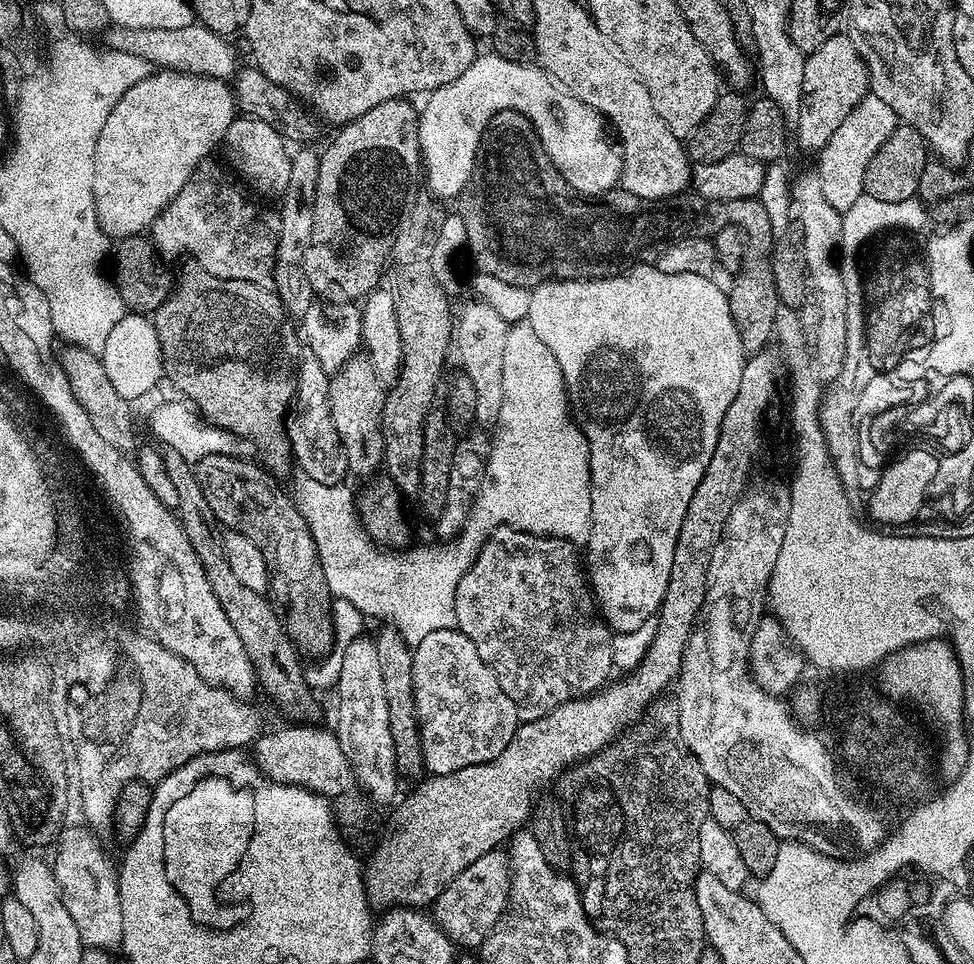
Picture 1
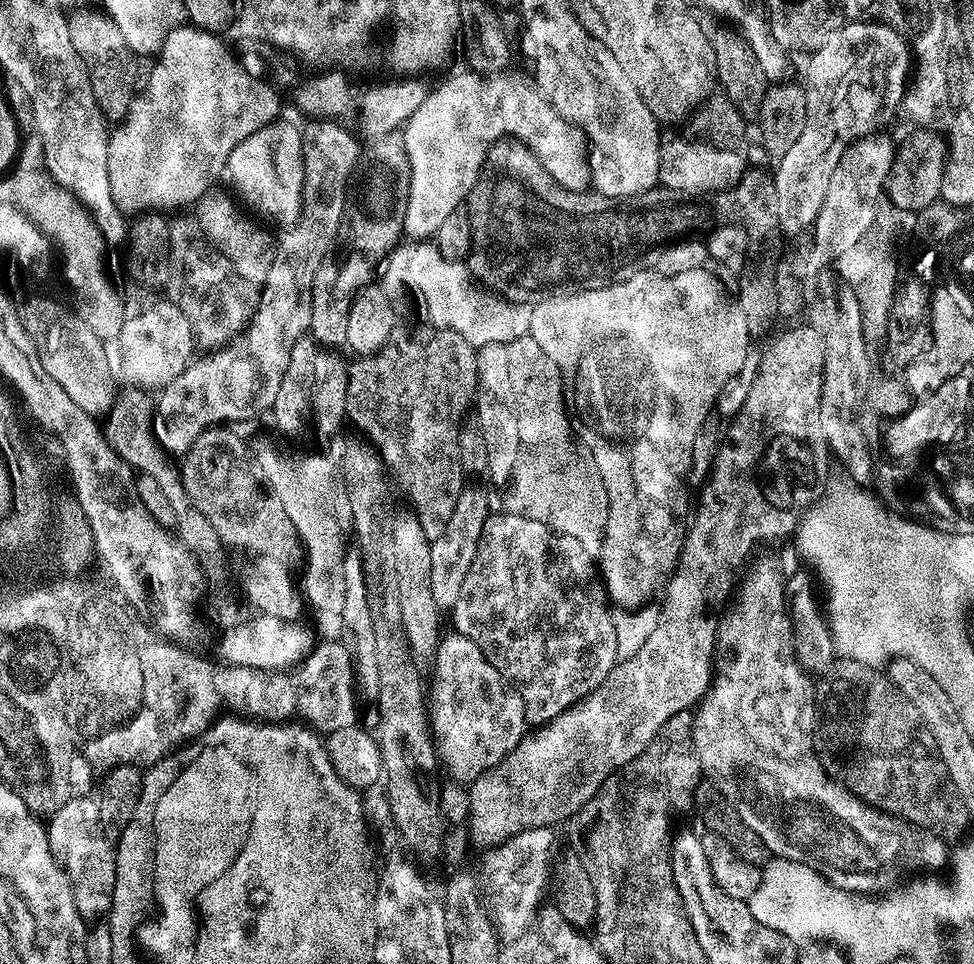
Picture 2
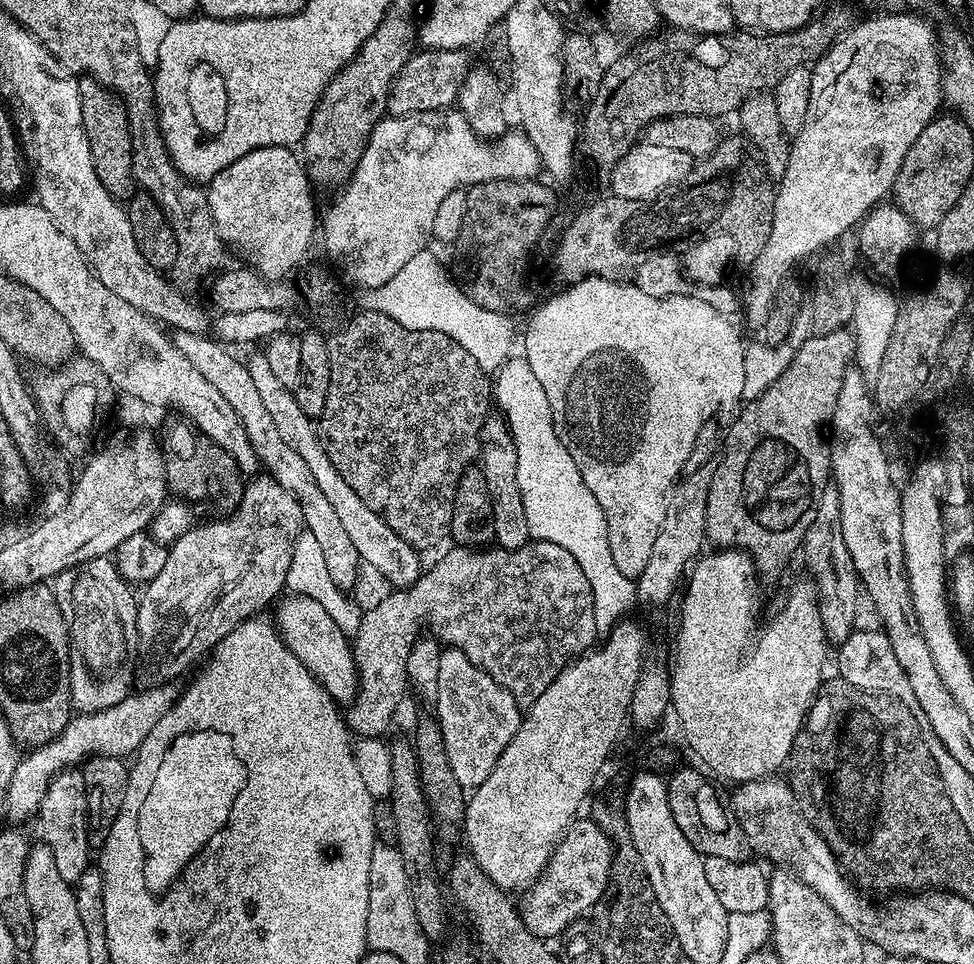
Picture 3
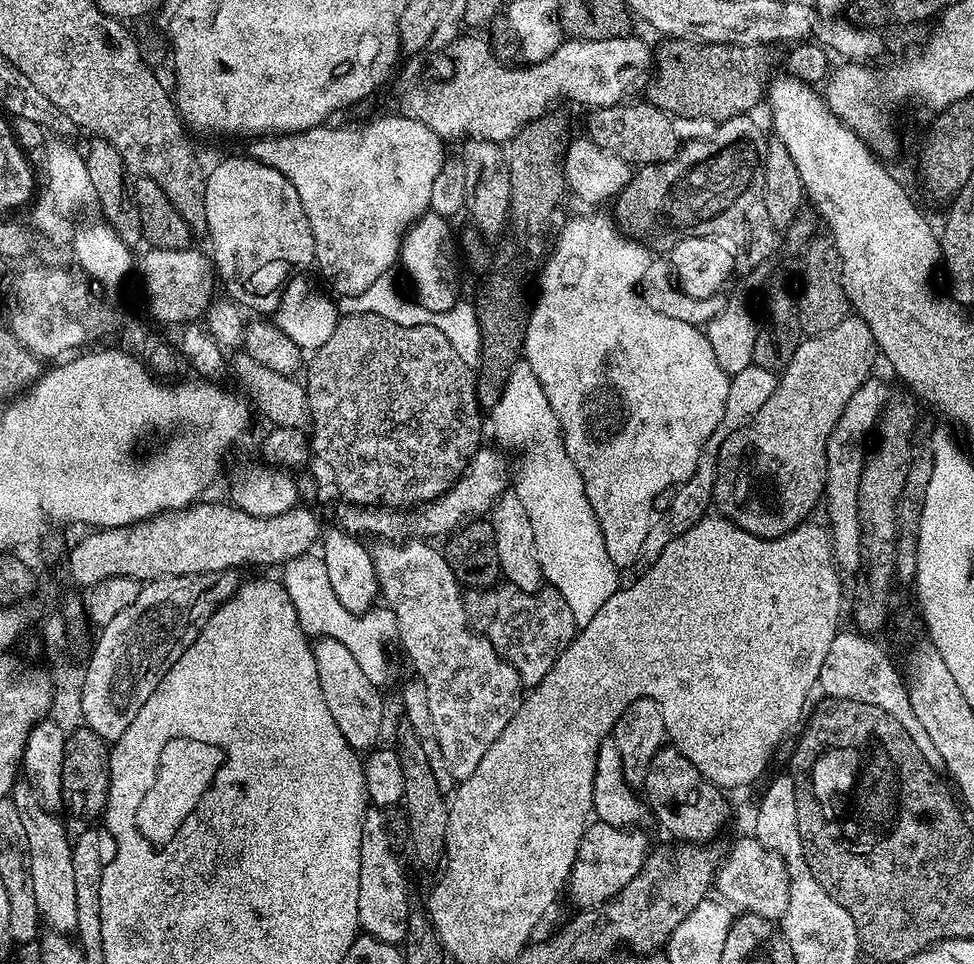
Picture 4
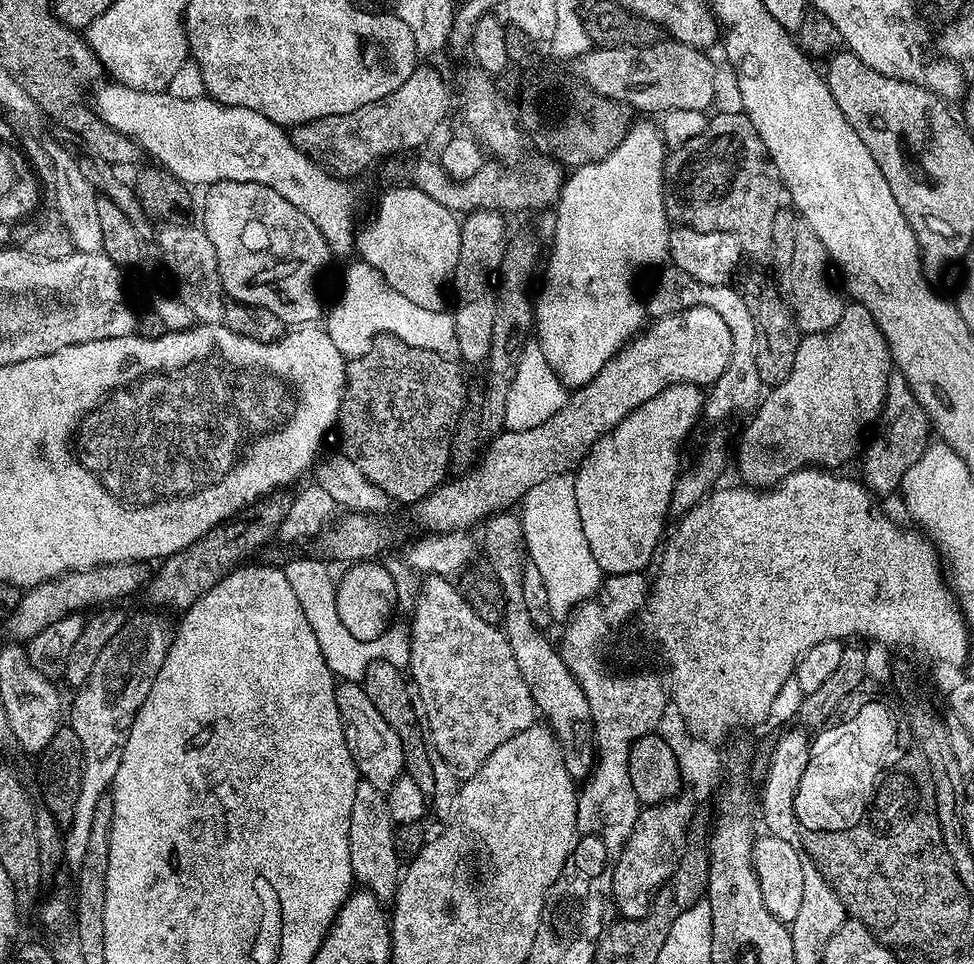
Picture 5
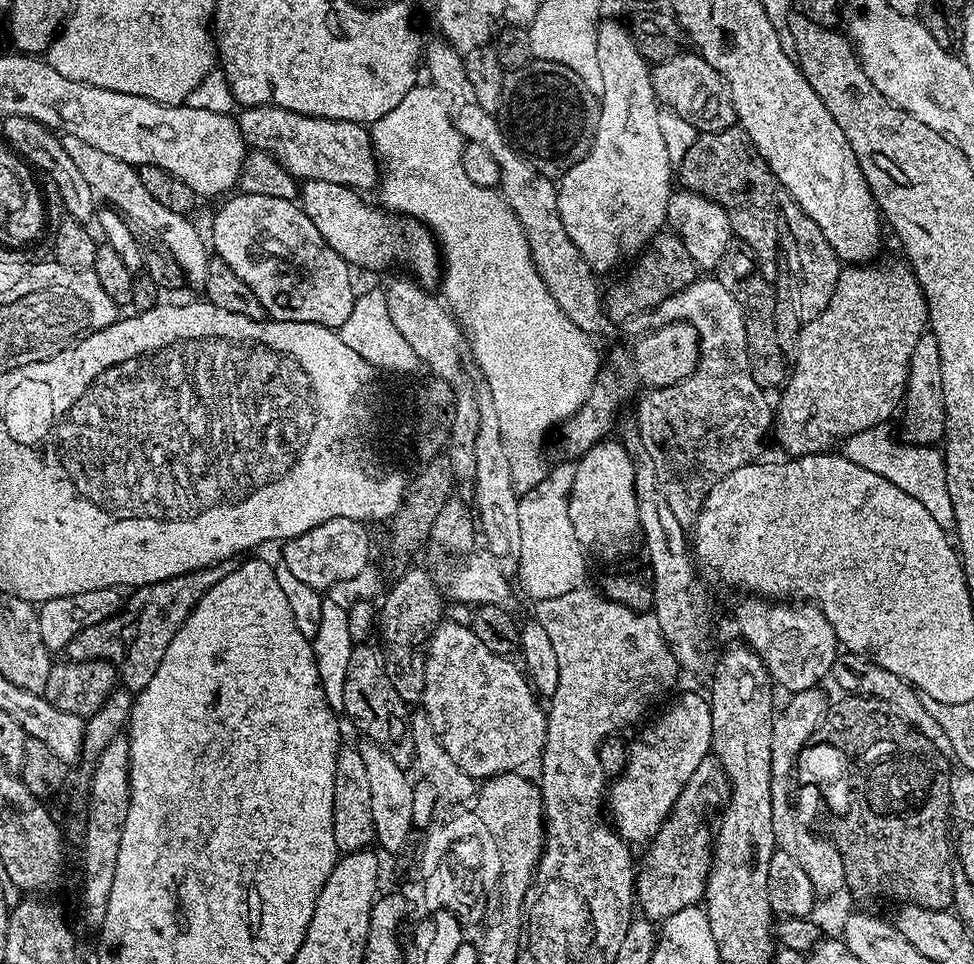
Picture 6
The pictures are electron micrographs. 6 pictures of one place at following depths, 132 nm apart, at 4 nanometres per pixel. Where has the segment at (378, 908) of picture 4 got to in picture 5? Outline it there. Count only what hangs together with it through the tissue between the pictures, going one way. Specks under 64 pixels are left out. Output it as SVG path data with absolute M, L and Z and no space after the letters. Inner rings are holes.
M360 779L354 790L354 804L350 806L350 866L355 883L373 892L382 902L395 897L402 875L402 863L396 853L395 830L387 795L370 782Z

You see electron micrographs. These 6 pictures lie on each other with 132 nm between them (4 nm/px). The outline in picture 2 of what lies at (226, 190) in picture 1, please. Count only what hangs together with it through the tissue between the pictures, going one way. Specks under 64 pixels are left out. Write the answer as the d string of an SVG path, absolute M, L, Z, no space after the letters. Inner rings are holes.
M208 190L195 201L194 209L196 208L196 213L194 213L194 219L196 225L200 227L201 236L227 260L228 265L237 274L253 282L262 282L272 265L274 236L271 236L266 229L259 228L255 224L257 221L251 215L248 215L249 217L243 216L236 209L237 201L227 191L224 192Z

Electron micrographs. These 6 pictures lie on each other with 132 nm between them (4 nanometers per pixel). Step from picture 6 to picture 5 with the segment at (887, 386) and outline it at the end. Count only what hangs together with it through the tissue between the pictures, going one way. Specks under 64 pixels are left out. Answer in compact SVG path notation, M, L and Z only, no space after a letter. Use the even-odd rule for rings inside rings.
M852 302L845 307L842 318L838 318L838 322L832 327L830 332L818 332L808 334L801 339L798 350L794 354L794 366L792 373L782 381L781 384L773 387L767 395L761 399L758 407L751 413L748 425L744 428L744 433L740 436L740 441L736 444L736 468L740 471L740 476L745 485L765 489L773 487L780 483L784 477L789 476L791 472L798 468L807 468L809 466L819 466L825 470L840 470L844 463L851 458L852 455L857 455L858 449L861 447L862 439L860 435L864 432L864 427L875 425L879 415L880 408L884 405L884 391L886 390L886 382L890 373L893 371L892 355L888 349L886 338L882 334L882 330L878 330L878 326L874 322L874 318L870 314L870 310L866 310L861 304Z

